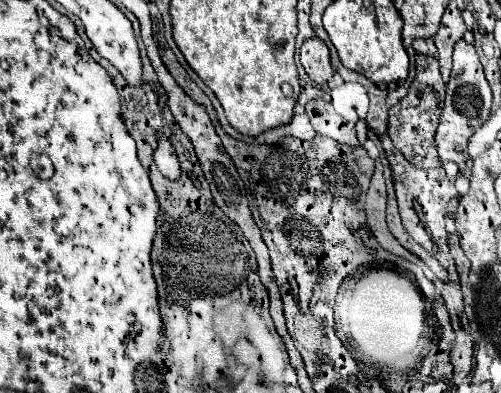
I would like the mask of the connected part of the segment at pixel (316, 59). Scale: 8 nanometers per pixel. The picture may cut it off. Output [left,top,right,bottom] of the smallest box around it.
[299,36,333,84]

